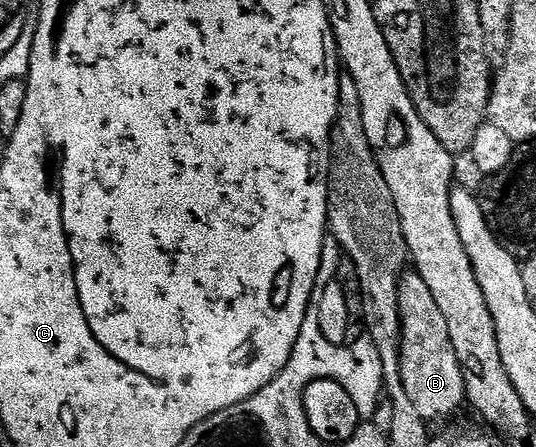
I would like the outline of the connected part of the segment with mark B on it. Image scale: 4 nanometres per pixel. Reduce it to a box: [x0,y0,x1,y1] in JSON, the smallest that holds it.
[399,270,466,421]

